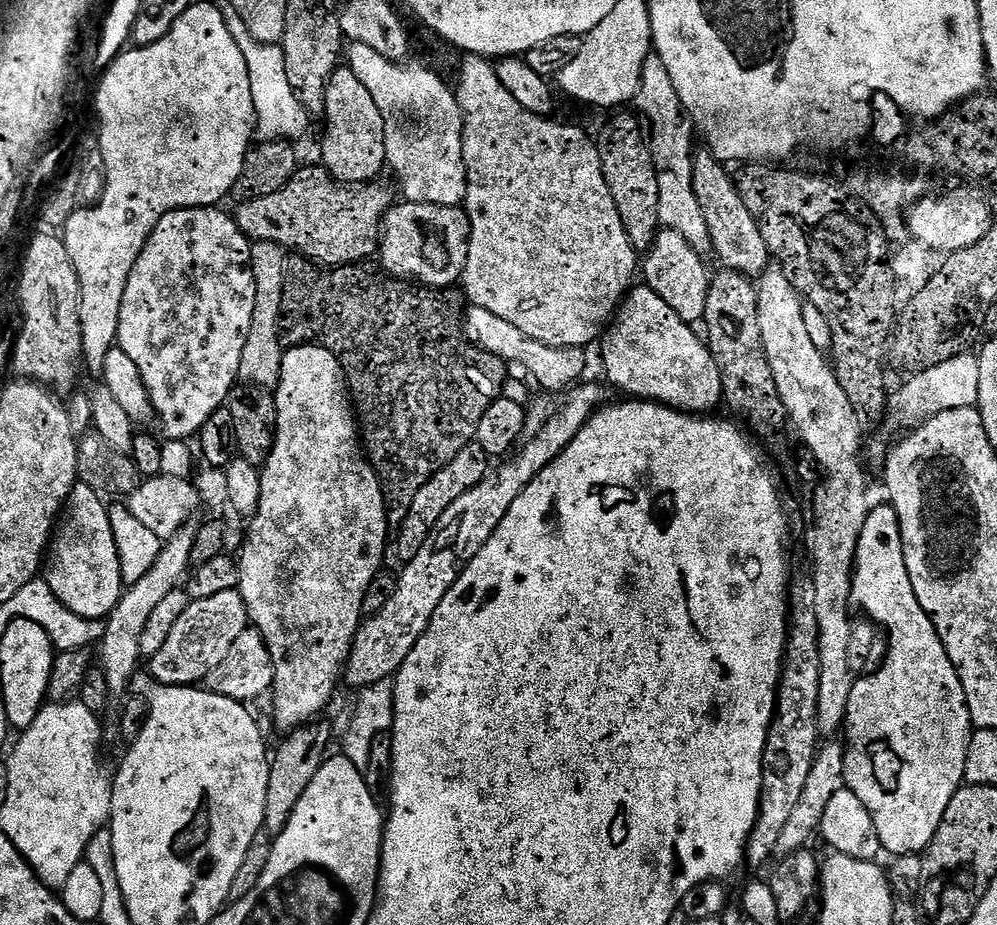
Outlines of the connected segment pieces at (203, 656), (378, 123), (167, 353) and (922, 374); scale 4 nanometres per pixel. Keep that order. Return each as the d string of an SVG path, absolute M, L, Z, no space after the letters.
M231 588L214 598L193 600L186 606L186 614L178 618L174 631L168 635L162 650L150 658L150 671L154 679L169 686L196 686L207 681L210 670L230 654L230 646L250 627L246 602L237 589Z
M341 66L330 78L323 119L328 120L328 133L324 136L323 167L341 184L363 186L373 183L377 179L376 175L385 171L388 158L384 119L382 110L378 110L378 106L374 106L374 98L370 98L370 90L362 86L361 79L352 68Z
M213 206L211 208L183 208L182 210L174 210L170 214L166 214L158 222L158 226L154 226L154 230L150 234L150 238L146 242L146 246L142 250L142 254L138 254L138 262L134 262L134 270L130 270L130 278L126 282L126 294L122 298L122 306L118 314L118 330L116 331L115 343L126 354L130 354L130 362L134 362L134 366L138 366L142 382L146 386L146 390L152 399L152 407L158 420L161 420L160 428L164 431L163 439L169 440L183 440L191 441L193 437L200 433L202 426L206 426L208 419L215 414L215 412L225 407L229 394L232 393L233 388L236 387L240 380L240 363L242 362L242 349L246 346L246 334L250 334L250 322L254 318L254 274L252 273L252 244L243 230L236 225L235 219L231 215L228 216L223 212L223 207Z
M967 352L938 363L934 367L913 373L900 388L891 391L887 410L880 430L892 436L906 434L925 421L952 409L977 407L979 390L979 360L975 353Z

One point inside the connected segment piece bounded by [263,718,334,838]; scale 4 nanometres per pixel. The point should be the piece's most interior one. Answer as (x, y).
(293, 763)

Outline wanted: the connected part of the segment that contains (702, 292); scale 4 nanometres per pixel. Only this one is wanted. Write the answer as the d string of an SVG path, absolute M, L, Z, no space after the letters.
M667 230L658 232L642 260L643 283L646 287L654 290L654 294L658 294L658 298L662 298L662 302L666 302L666 306L678 314L678 318L691 325L703 321L706 310L710 271L704 265L704 260L705 257L696 252L694 246L682 238L682 234Z

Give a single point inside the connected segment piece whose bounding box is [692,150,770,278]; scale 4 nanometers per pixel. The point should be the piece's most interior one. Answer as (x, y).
(736, 239)

